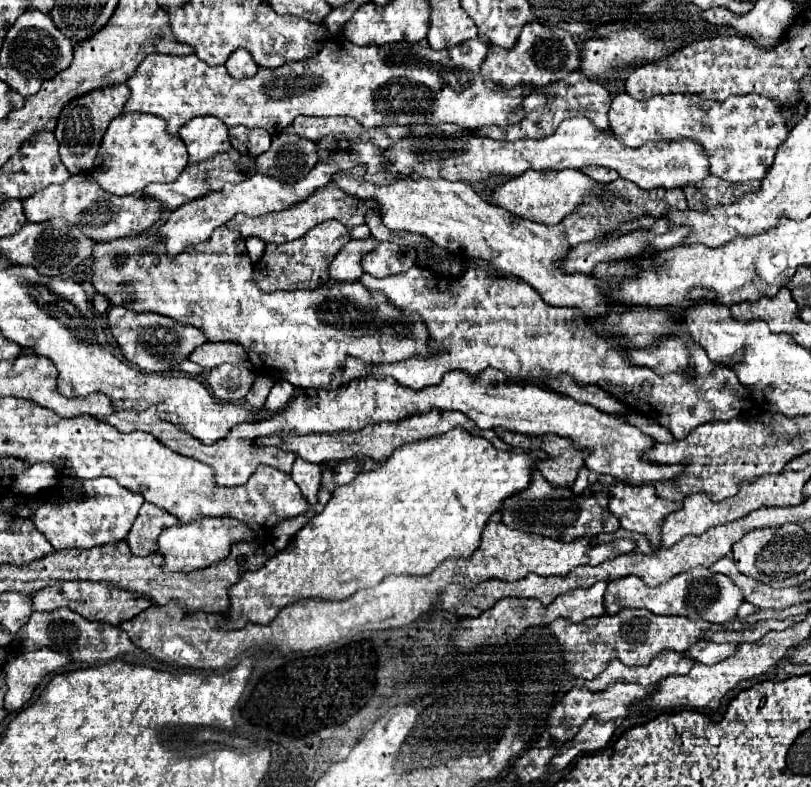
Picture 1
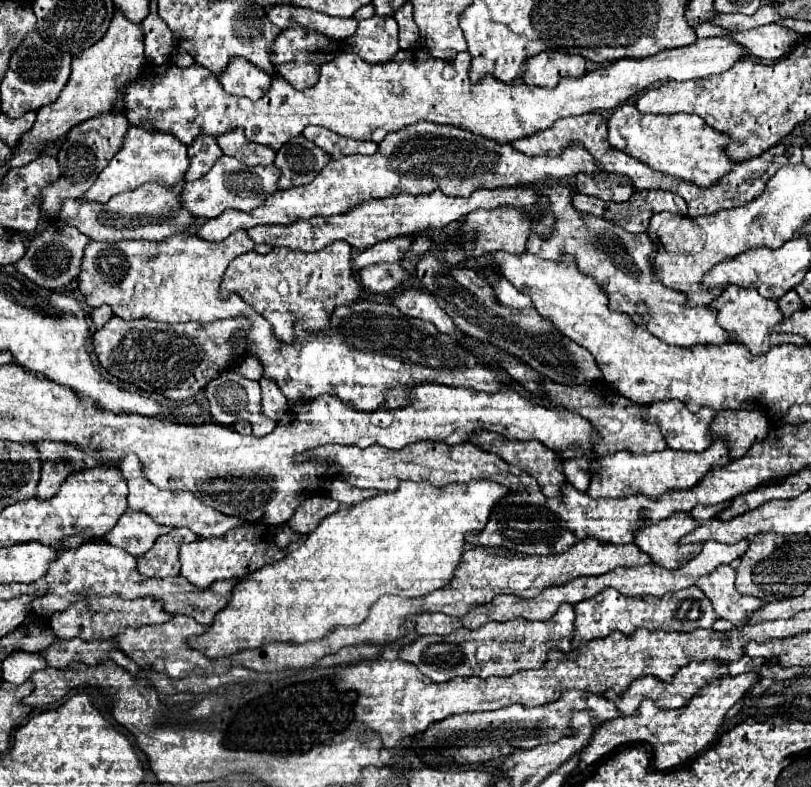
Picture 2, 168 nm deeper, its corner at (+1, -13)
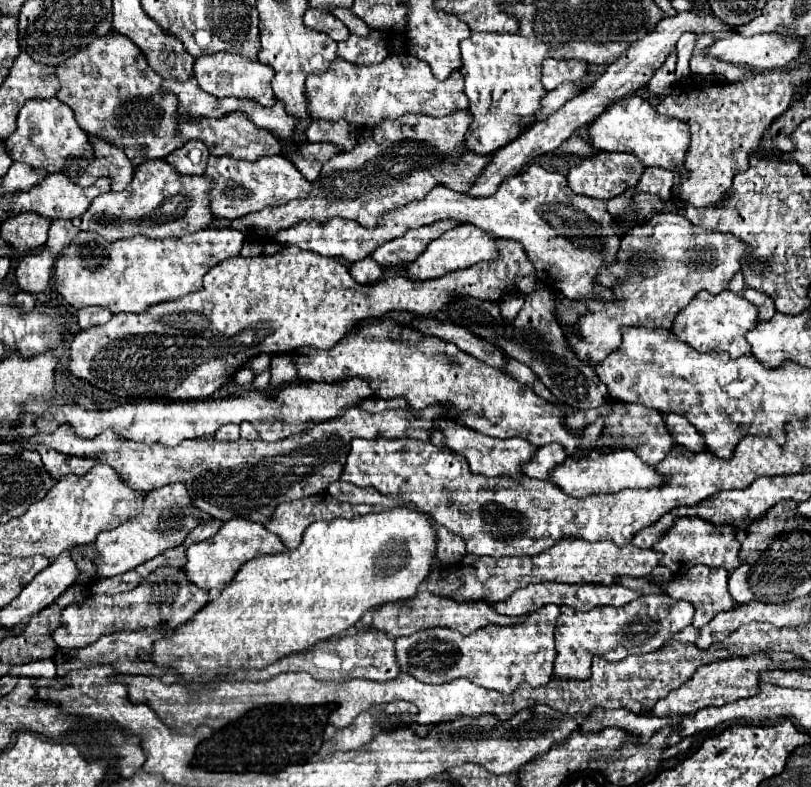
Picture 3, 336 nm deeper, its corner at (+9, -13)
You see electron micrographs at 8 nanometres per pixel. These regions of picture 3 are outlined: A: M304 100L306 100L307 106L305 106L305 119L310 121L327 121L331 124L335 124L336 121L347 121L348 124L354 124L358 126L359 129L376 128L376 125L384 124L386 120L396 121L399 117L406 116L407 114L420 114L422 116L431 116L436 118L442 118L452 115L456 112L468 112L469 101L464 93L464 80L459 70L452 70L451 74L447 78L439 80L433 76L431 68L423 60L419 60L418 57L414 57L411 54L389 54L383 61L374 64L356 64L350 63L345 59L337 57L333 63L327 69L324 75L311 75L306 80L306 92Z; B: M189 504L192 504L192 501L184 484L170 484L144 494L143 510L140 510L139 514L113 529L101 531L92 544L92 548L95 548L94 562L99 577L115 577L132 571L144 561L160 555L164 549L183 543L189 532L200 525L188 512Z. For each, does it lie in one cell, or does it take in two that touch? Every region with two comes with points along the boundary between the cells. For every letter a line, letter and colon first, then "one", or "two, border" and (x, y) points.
A: one
B: one

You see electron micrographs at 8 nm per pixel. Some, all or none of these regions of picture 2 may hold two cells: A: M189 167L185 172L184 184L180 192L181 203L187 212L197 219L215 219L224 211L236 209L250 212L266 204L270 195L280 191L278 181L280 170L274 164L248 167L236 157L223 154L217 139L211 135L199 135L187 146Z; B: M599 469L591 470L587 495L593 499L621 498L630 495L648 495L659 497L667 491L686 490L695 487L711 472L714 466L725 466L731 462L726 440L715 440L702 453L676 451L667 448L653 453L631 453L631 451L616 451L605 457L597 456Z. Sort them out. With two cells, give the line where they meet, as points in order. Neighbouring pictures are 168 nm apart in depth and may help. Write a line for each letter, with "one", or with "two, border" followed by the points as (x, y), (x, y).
A: two, border (224, 154), (201, 177), (184, 182)
B: one

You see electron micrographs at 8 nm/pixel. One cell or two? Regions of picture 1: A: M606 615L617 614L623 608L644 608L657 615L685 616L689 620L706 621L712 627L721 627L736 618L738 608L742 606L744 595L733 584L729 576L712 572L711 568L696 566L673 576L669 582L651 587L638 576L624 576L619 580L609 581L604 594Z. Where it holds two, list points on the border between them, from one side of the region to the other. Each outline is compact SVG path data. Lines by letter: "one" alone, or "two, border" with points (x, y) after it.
A: one

